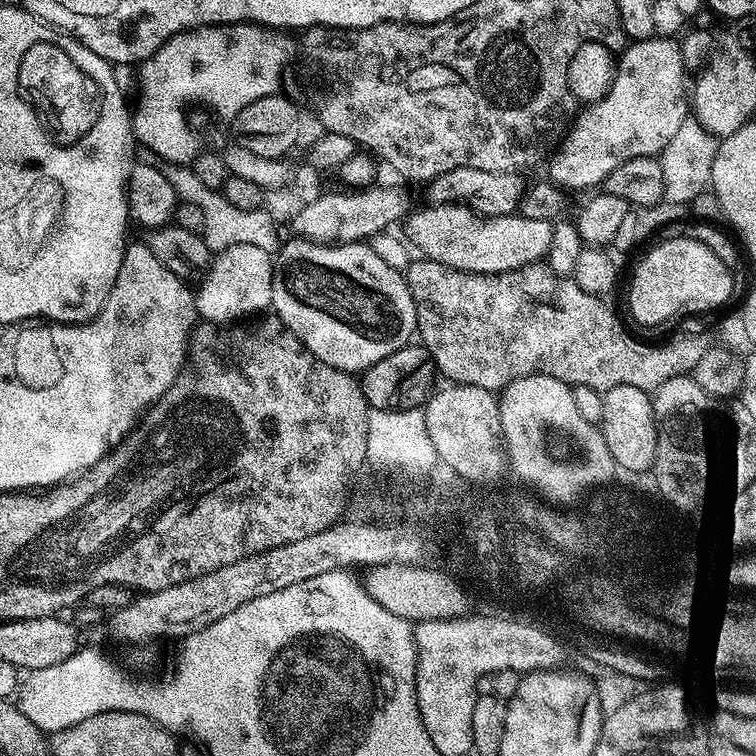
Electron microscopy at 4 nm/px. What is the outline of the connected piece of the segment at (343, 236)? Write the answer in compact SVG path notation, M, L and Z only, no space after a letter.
M373 186L359 190L340 190L344 192L325 191L317 198L316 202L310 203L299 211L298 216L290 222L290 228L293 228L297 237L305 240L311 240L314 244L355 244L357 242L367 241L385 230L391 229L392 223L403 221L409 215L408 196L400 188L379 188Z

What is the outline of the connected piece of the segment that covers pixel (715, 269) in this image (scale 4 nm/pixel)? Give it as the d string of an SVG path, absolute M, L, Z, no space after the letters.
M670 238L653 243L653 248L641 258L632 272L632 281L628 284L628 312L640 324L652 328L655 324L664 324L683 312L708 312L711 308L720 308L732 296L733 269L714 255L710 246L694 242L690 238Z

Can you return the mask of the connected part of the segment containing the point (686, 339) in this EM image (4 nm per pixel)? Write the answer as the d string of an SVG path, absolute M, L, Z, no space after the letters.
M416 258L406 269L406 279L416 303L418 340L432 355L437 373L445 376L445 381L482 386L482 390L494 393L518 378L549 376L569 386L590 387L601 394L614 386L638 386L638 390L652 394L655 388L670 383L675 376L684 378L695 373L698 362L702 362L702 354L706 354L710 346L710 340L700 332L676 332L660 345L635 340L608 302L594 294L586 294L575 280L554 274L544 262L487 276Z

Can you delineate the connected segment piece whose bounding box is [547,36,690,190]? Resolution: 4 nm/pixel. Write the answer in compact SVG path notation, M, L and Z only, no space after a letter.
M655 36L649 40L629 43L626 49L619 53L609 92L600 100L589 103L573 119L566 135L551 153L547 175L552 183L561 190L592 187L595 189L603 185L605 178L614 170L618 170L618 166L630 162L630 158L663 153L670 138L678 134L678 126L682 126L682 122L690 116L690 92L686 84L684 88L684 75L686 75L684 59L680 53L679 43L675 39Z

